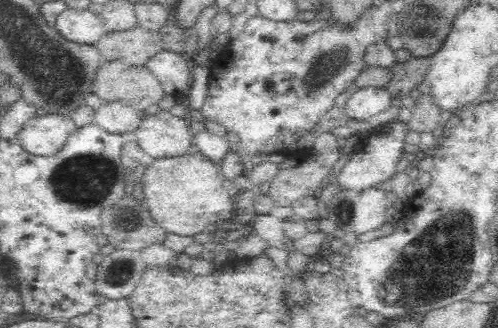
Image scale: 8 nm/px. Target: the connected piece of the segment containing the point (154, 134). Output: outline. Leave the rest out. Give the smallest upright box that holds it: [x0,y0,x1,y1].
[131,110,195,160]

